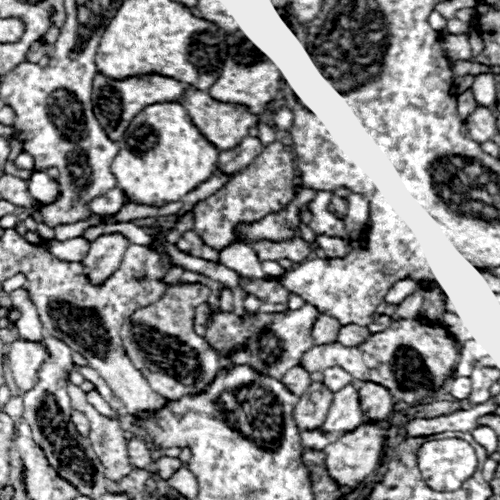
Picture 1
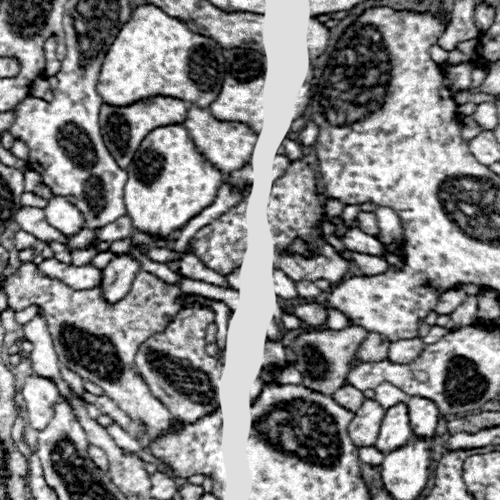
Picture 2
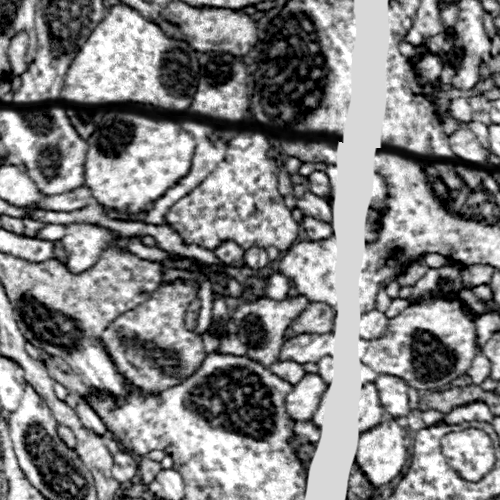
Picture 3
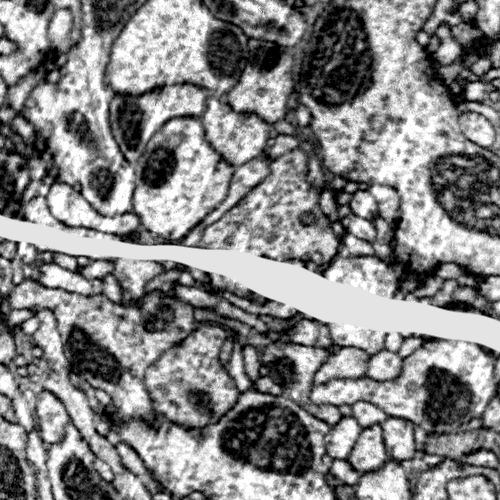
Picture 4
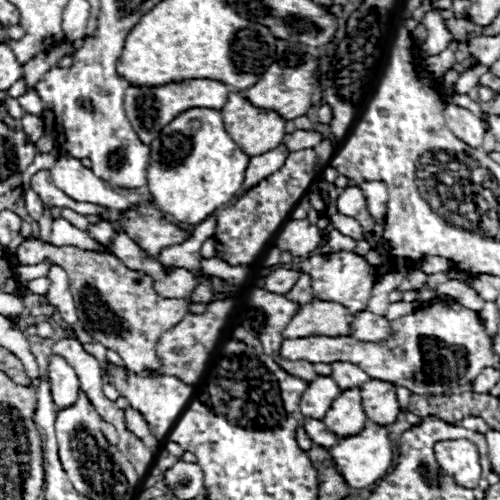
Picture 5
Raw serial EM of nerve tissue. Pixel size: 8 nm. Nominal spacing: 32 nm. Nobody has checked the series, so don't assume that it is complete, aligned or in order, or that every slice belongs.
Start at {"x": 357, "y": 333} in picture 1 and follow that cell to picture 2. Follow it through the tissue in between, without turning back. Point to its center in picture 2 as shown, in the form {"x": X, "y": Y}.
{"x": 405, "y": 352}

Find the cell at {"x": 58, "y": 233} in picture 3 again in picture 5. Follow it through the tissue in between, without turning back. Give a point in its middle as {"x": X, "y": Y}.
{"x": 101, "y": 233}

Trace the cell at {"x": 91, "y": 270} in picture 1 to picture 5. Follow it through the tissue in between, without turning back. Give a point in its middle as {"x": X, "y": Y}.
{"x": 146, "y": 226}

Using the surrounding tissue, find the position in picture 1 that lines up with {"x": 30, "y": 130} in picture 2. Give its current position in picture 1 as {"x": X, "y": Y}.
{"x": 21, "y": 96}

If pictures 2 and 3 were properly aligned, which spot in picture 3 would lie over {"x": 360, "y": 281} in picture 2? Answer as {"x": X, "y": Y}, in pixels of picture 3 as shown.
{"x": 307, "y": 246}

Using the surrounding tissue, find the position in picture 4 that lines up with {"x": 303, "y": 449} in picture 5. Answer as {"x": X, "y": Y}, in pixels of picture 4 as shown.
{"x": 328, "y": 489}

